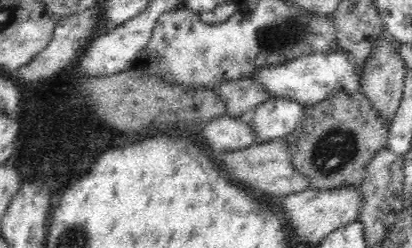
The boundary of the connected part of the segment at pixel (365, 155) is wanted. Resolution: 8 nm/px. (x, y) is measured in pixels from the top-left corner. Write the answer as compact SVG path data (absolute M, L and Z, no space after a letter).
M356 90L306 106L301 123L284 139L294 168L304 175L310 189L330 190L344 184L359 188L368 163L387 147L389 124L377 114L370 99Z

